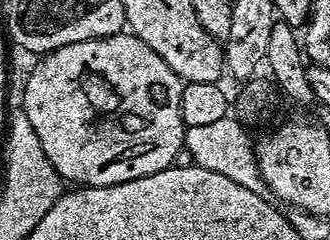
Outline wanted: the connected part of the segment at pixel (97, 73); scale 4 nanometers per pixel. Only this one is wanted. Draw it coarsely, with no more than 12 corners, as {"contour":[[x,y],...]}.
{"contour":[[132,33],[33,64],[21,107],[63,180],[175,166],[184,83]]}

